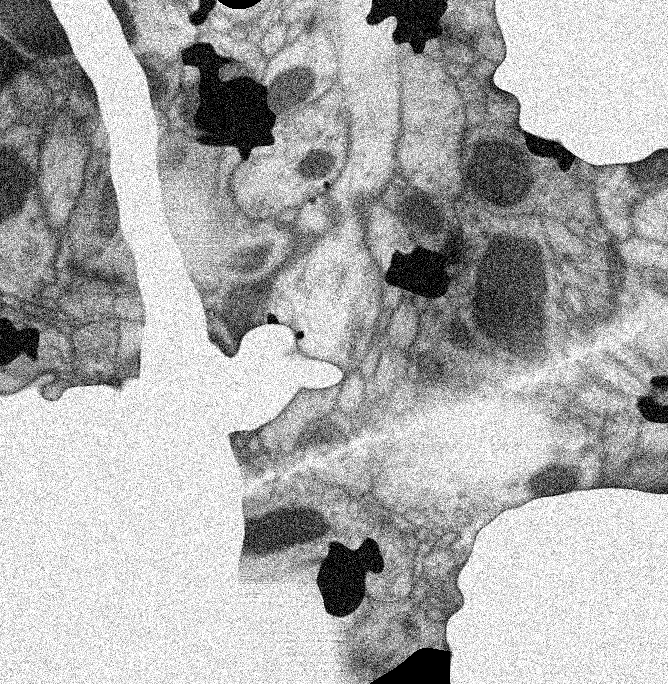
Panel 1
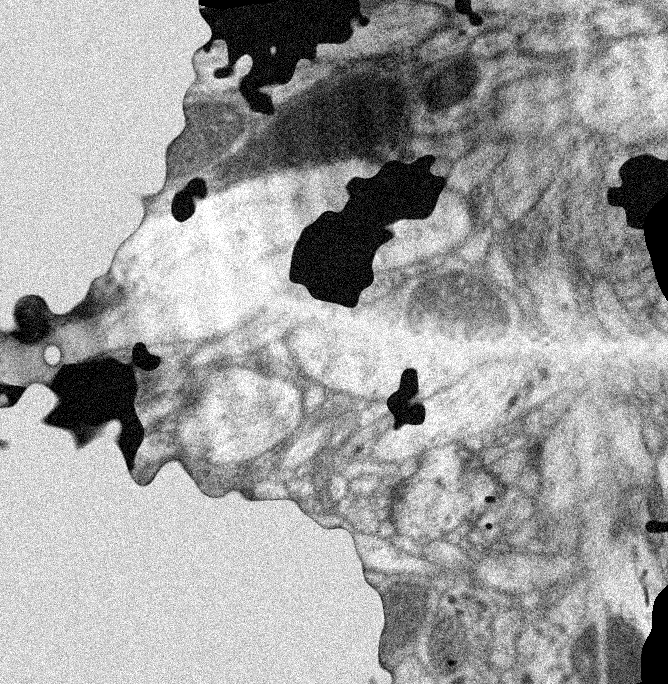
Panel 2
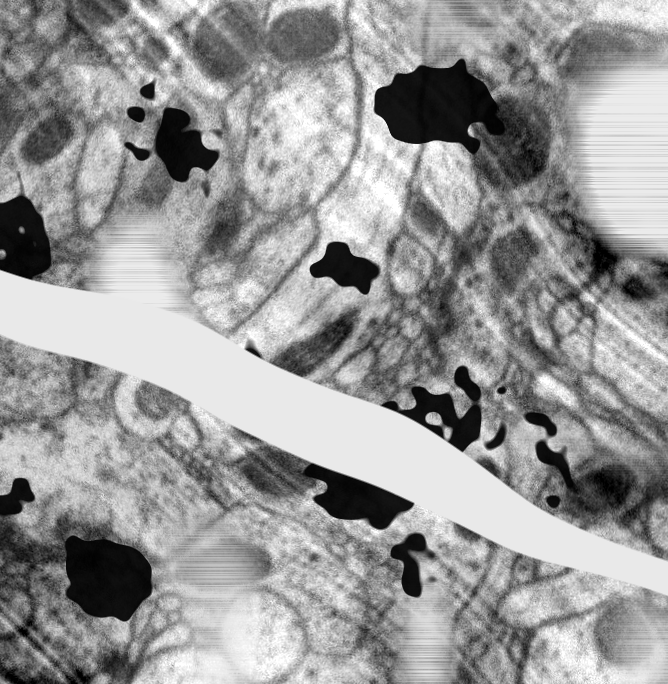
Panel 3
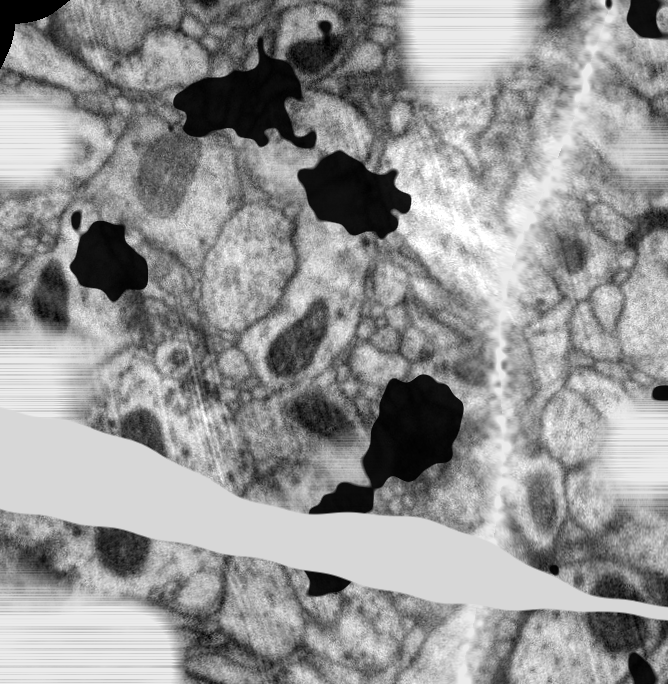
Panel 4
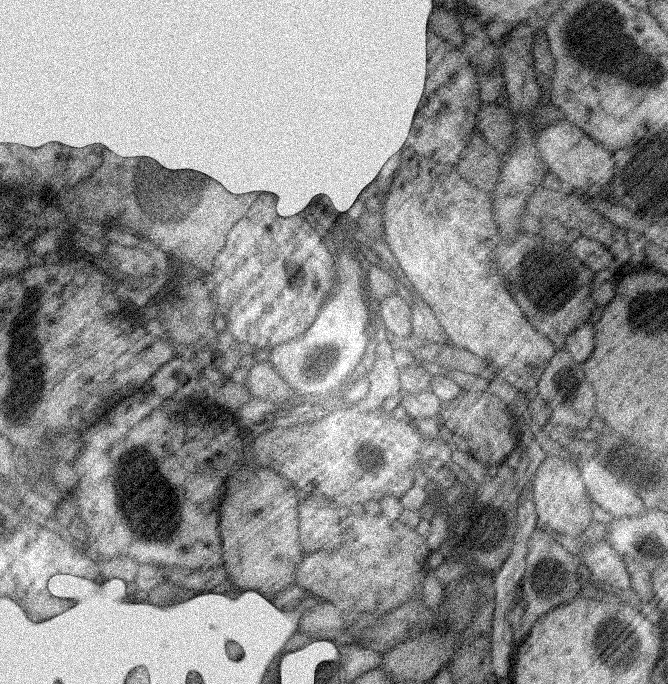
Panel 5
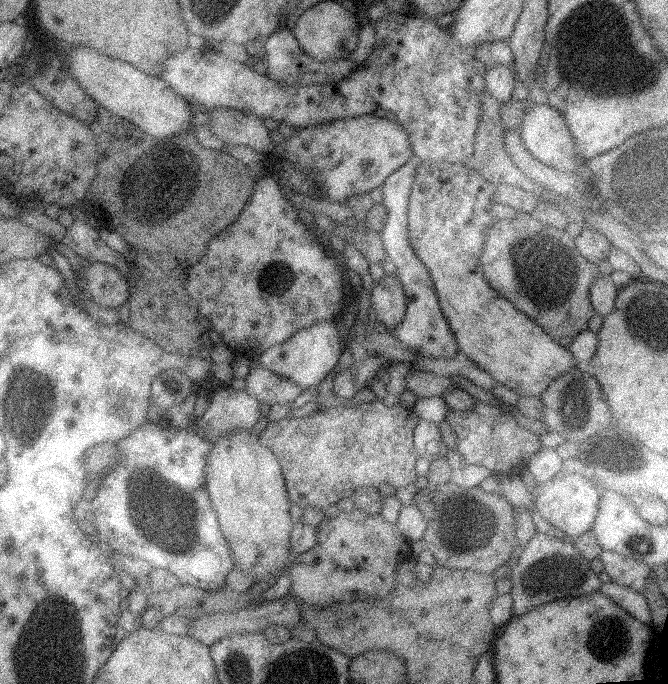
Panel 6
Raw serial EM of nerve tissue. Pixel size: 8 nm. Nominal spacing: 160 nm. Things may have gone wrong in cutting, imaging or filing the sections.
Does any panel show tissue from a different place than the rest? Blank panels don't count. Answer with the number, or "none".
2

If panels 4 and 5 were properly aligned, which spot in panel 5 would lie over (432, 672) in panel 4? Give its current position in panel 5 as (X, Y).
(450, 617)

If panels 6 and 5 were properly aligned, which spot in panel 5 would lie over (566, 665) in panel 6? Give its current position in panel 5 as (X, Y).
(570, 673)

